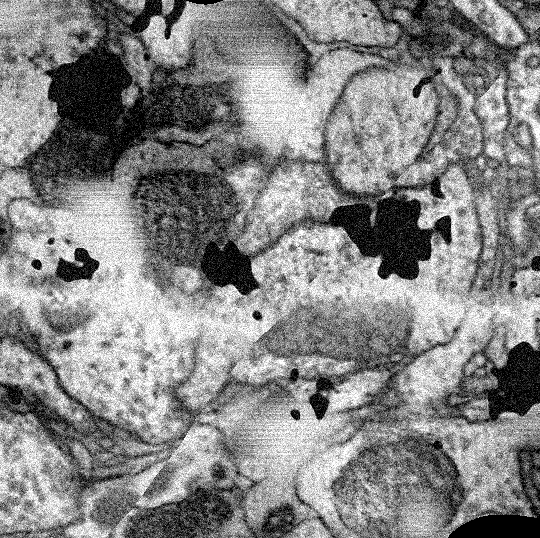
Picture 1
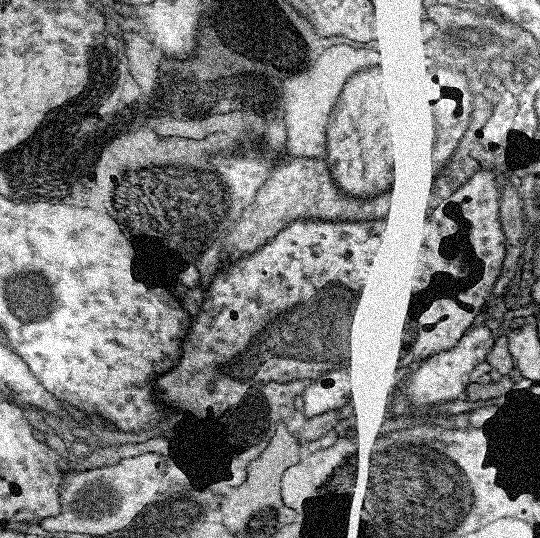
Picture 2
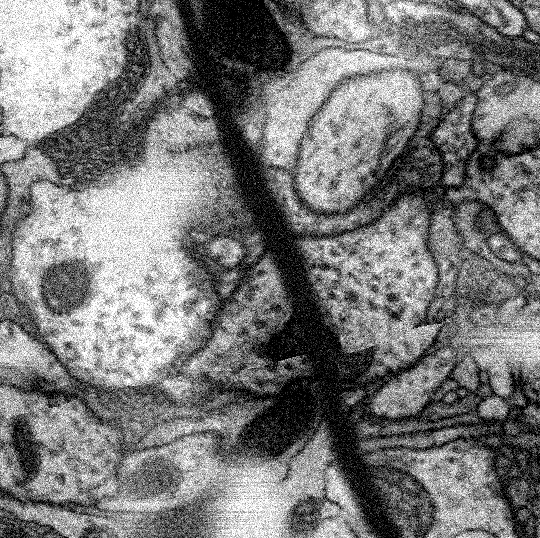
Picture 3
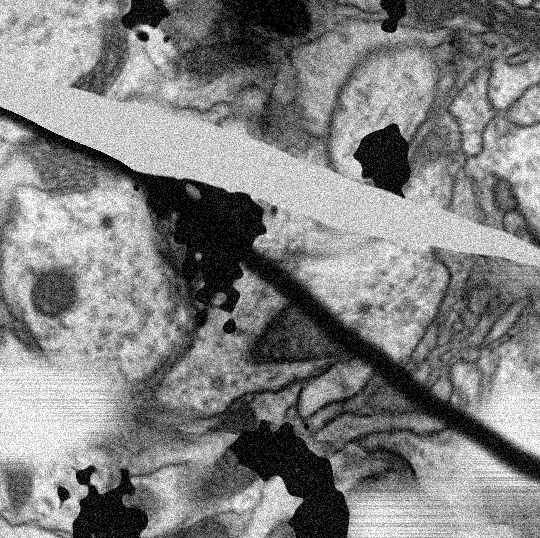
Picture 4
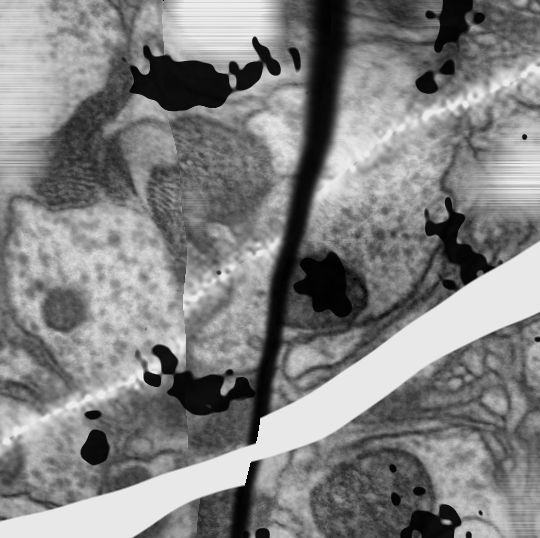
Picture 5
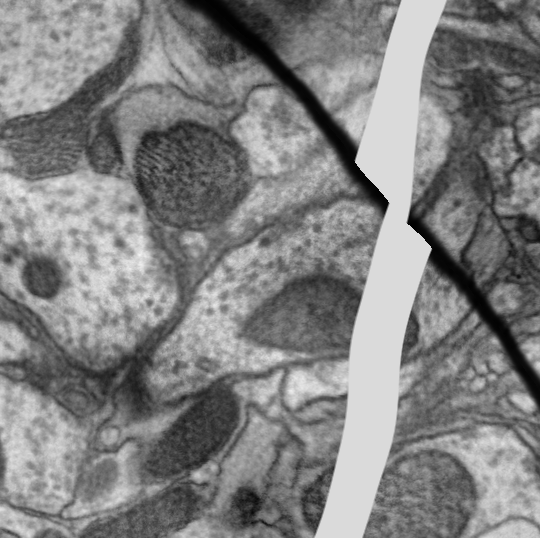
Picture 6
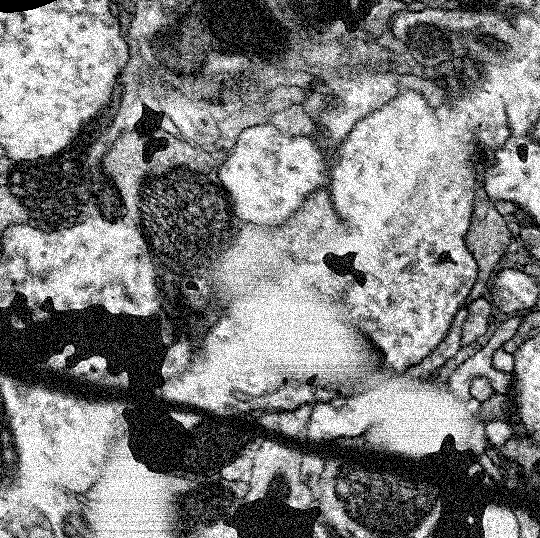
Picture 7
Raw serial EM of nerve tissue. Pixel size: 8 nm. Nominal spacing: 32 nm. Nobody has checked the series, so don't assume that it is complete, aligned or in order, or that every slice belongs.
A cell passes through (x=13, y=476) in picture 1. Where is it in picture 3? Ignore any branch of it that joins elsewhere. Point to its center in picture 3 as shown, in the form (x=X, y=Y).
(x=34, y=439)

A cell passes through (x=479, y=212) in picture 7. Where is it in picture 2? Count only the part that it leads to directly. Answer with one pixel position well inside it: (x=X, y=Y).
(x=512, y=219)

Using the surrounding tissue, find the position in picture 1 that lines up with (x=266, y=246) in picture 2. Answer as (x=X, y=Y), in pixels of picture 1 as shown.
(x=269, y=251)

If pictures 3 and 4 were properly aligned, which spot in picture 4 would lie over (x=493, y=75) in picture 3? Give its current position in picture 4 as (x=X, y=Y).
(x=505, y=46)

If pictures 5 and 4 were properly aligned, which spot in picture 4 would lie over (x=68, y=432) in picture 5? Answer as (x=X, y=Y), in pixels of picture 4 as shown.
(x=74, y=453)

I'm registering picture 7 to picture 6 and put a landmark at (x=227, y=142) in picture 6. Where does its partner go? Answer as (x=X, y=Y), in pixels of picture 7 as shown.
(x=217, y=185)

